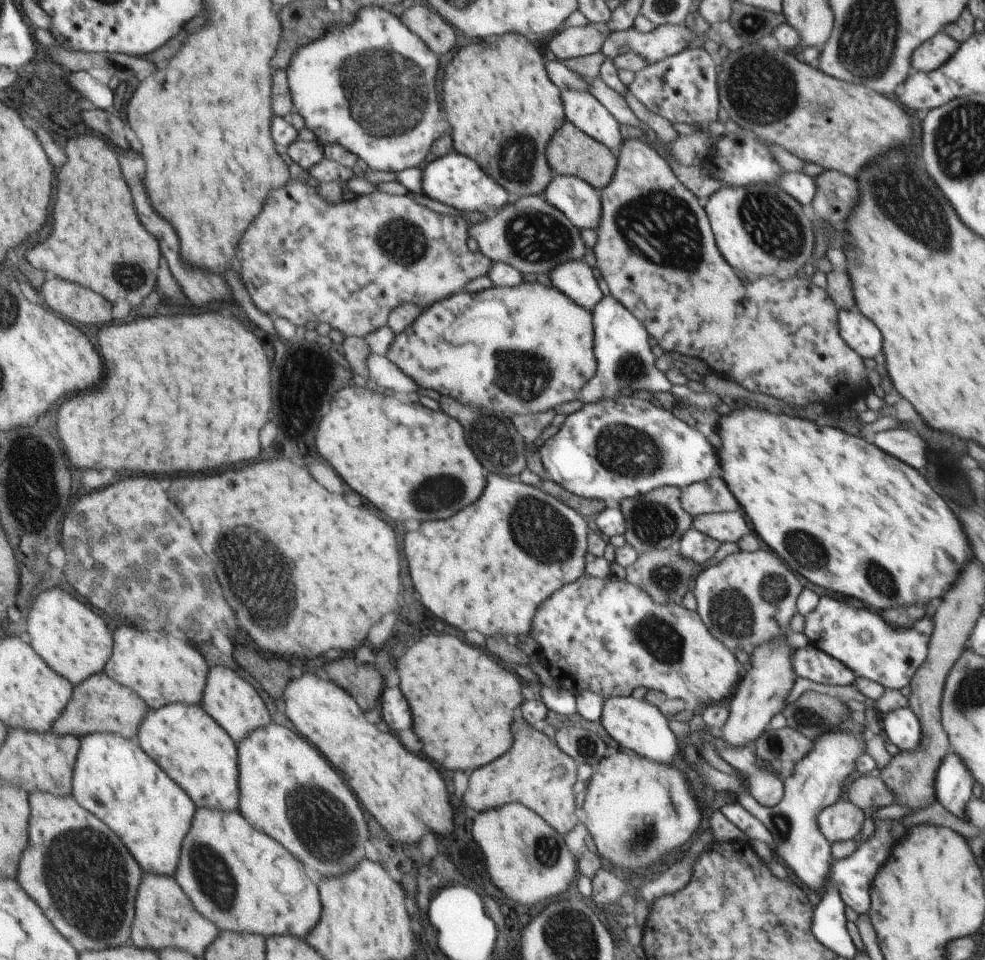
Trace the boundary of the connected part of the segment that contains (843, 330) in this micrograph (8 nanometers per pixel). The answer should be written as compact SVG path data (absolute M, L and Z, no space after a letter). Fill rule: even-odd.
M839 309L838 326L842 340L863 359L876 358L882 352L882 333L858 310Z

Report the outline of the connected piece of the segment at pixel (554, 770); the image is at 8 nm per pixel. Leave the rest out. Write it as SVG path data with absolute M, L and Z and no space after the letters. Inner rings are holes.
M522 718L520 722L512 722L512 734L514 744L504 756L470 774L468 788L462 796L464 804L476 812L484 812L502 804L520 802L536 810L556 832L564 836L579 822L574 814L576 804L572 790L577 781L577 762L562 752L554 740L540 730L540 726L535 727Z

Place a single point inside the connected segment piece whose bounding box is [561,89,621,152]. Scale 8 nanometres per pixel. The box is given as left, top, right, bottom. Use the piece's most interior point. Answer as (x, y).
(582, 109)

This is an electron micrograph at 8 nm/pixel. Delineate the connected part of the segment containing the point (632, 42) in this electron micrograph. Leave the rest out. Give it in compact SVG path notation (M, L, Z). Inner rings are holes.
M666 23L641 33L636 29L628 34L630 51L637 52L648 64L654 64L666 57L682 52L696 38L696 33L682 23Z

